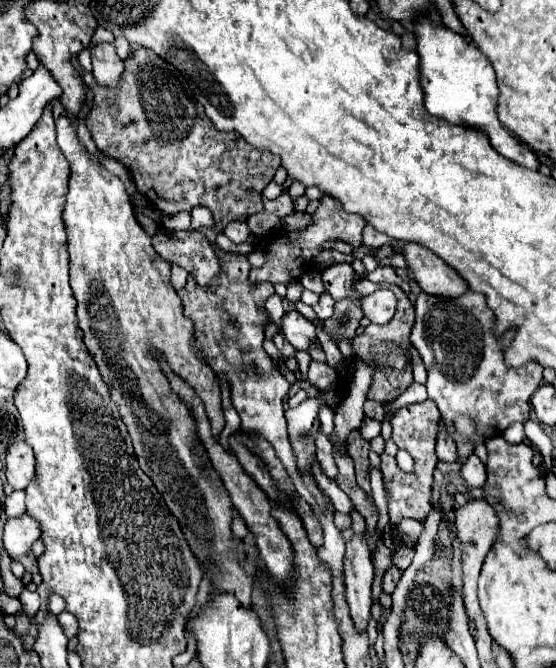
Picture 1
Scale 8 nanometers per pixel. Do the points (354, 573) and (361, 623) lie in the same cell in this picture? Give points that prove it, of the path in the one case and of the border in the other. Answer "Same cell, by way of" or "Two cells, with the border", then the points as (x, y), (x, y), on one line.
Same cell, by way of (362, 595)

